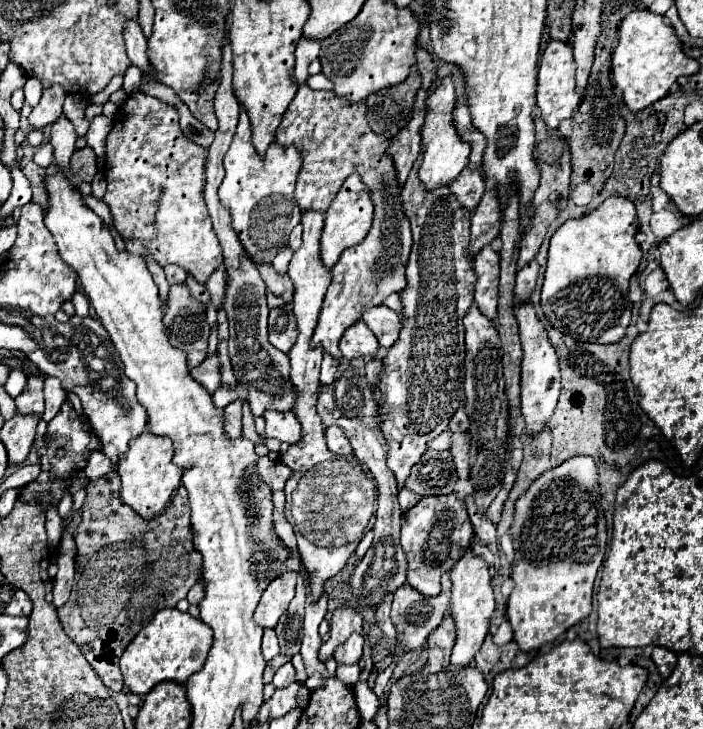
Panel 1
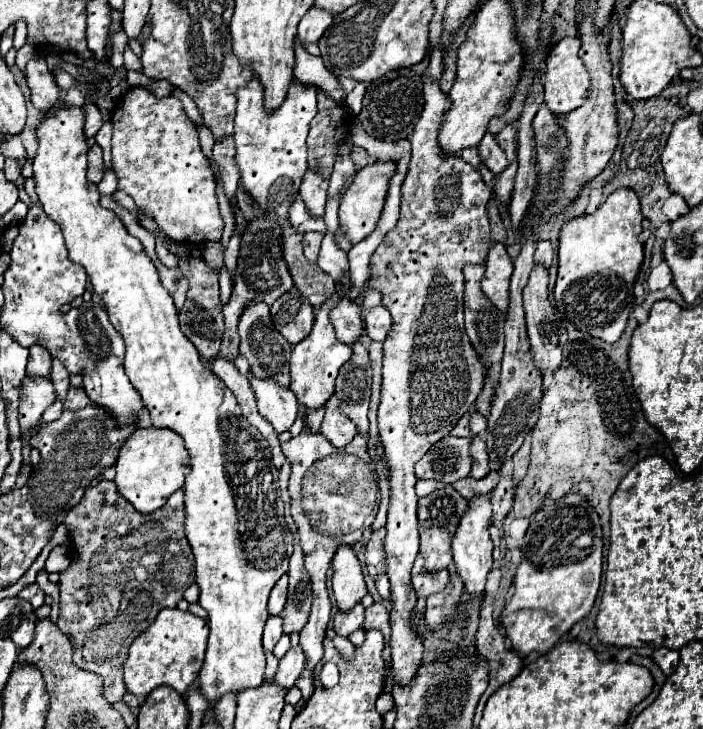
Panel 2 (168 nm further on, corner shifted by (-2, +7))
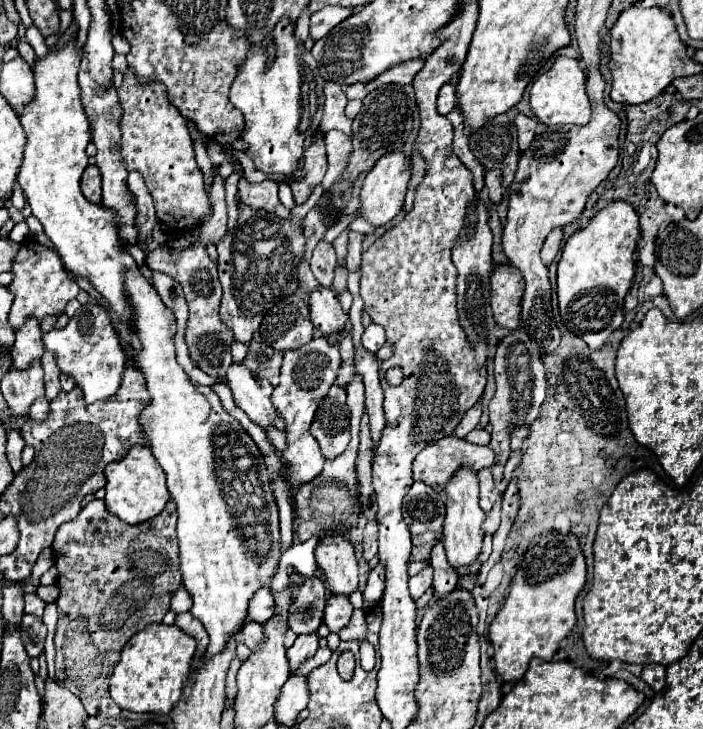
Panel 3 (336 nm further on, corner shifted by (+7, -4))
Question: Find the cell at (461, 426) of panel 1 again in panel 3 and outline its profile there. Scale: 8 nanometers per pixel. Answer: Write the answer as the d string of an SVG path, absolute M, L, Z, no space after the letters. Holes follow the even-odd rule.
M473 429L465 439L471 441L471 443L475 443L475 445L489 445L491 435L485 429Z

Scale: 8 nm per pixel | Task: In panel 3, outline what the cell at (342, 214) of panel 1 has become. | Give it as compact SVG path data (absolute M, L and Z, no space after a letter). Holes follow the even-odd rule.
M393 151L393 153L383 155L377 161L377 165L369 171L369 175L363 183L361 207L359 207L361 217L365 217L375 227L389 223L403 207L405 193L407 193L407 187L409 187L409 179L411 179L411 159L403 151Z

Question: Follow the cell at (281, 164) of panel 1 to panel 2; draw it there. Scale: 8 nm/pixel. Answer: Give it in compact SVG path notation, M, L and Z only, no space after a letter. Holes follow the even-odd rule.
M256 76L252 78L252 82L246 88L236 92L236 98L238 98L238 110L236 110L236 122L234 122L234 142L236 142L234 162L240 170L240 184L246 190L246 194L254 200L256 206L260 206L264 210L268 210L268 206L272 206L272 210L270 210L272 216L288 218L288 210L298 196L300 182L302 182L306 168L308 168L308 164L306 164L306 138L310 132L310 122L316 116L316 88L314 86L306 88L300 82L292 82L284 104L272 114L266 114L266 110L262 106L262 86Z

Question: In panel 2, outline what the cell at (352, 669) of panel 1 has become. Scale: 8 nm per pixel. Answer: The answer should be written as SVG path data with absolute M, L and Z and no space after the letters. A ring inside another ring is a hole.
M336 636L336 638L334 638L334 646L336 646L338 652L344 656L344 660L352 660L354 654L356 654L356 646L354 646L350 640L342 638L342 636Z

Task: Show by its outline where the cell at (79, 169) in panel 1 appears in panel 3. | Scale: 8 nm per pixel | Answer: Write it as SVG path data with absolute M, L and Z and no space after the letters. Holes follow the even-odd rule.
M89 165L81 177L81 191L91 203L101 203L101 175L95 165Z

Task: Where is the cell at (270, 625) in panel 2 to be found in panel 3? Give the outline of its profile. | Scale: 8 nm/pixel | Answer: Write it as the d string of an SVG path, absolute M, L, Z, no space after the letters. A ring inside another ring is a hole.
M255 621L245 623L243 629L241 629L239 639L241 639L249 649L255 651L255 647L259 647L259 645L263 643L263 625L261 625L261 623L255 623Z

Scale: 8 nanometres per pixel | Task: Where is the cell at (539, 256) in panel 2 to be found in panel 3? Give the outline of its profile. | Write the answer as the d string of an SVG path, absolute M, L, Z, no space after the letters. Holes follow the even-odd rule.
M557 227L557 229L553 229L553 231L547 235L545 245L543 245L543 249L541 249L541 257L543 257L543 261L545 261L547 265L551 265L551 261L557 257L557 253L559 253L559 249L561 249L561 241L563 241L563 227Z

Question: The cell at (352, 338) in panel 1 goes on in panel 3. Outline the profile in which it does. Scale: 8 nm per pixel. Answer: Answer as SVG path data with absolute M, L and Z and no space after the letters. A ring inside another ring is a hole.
M317 287L309 295L309 309L311 309L311 321L317 331L323 335L331 335L345 327L347 315L341 309L341 303L337 299L337 293L327 287Z

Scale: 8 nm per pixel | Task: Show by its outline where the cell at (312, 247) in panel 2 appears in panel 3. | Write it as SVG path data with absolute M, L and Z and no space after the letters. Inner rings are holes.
M319 241L313 255L311 255L311 271L315 275L315 279L323 285L323 287L331 287L333 283L333 275L335 275L335 249L331 243L327 241Z

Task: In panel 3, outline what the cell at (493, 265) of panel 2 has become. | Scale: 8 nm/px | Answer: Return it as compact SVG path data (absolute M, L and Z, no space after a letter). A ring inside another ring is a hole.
M499 265L491 277L491 307L495 321L507 329L517 329L521 319L521 299L523 299L523 275L513 265Z

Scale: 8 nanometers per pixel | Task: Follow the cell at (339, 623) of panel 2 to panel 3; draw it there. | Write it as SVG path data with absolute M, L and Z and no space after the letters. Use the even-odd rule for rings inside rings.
M329 595L327 599L327 605L325 605L325 617L323 617L323 623L333 631L337 633L339 629L347 627L349 619L351 619L351 613L353 613L353 605L349 603L349 599L345 595Z

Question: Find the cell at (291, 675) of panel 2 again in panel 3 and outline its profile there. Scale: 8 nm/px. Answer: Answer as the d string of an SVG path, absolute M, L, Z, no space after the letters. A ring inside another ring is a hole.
M317 631L307 633L307 635L299 635L297 641L293 643L293 647L287 649L287 657L289 657L291 669L299 667L307 657L315 655L317 649L319 649L319 635L317 635Z

